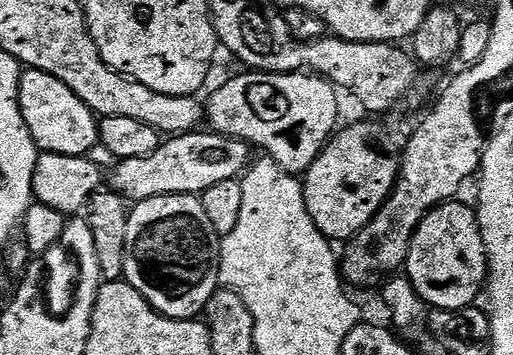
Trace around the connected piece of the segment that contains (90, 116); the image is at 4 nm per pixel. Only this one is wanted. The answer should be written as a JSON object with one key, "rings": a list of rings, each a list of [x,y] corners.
{"rings":[[[24,70],[19,86],[19,104],[25,117],[25,125],[29,125],[29,133],[33,137],[40,152],[49,155],[82,155],[84,157],[96,150],[99,141],[99,119],[94,111],[65,85],[65,81],[57,81],[44,71]]]}

